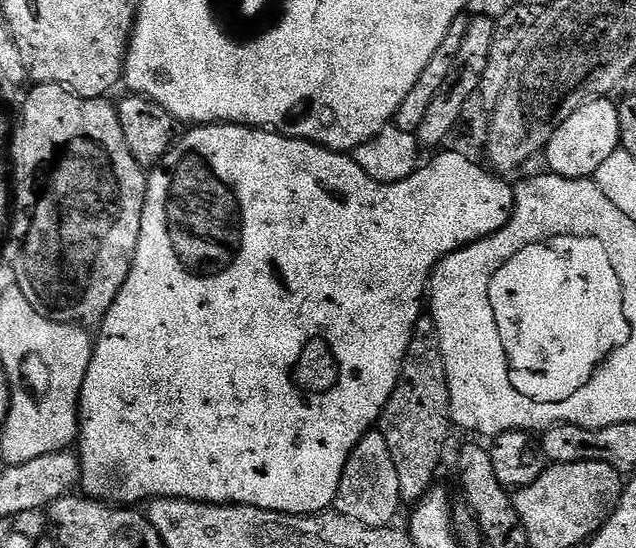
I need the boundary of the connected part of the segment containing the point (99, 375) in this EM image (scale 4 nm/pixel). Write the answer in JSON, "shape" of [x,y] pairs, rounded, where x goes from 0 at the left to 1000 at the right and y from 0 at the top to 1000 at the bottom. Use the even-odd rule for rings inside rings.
{"shape":[[[351,221],[351,223],[346,223],[346,224],[327,224],[327,226],[322,226],[322,228],[305,228],[305,230],[300,230],[300,232],[305,232],[305,234],[302,234],[302,235],[300,235],[300,239],[292,239],[292,241],[289,241],[289,243],[288,243],[288,246],[286,246],[286,241],[285,241],[285,245],[281,245],[281,246],[280,246],[280,248],[278,248],[278,252],[275,252],[275,255],[274,255],[274,259],[272,259],[272,263],[270,263],[270,266],[269,266],[269,270],[267,270],[267,274],[266,274],[266,276],[263,276],[263,277],[261,277],[261,281],[259,281],[259,283],[256,283],[256,285],[255,285],[255,288],[253,288],[253,290],[250,290],[250,292],[248,292],[248,296],[247,296],[247,299],[245,299],[245,303],[244,303],[244,305],[242,305],[242,307],[241,307],[241,310],[237,310],[237,312],[242,312],[242,310],[244,310],[244,312],[242,312],[242,314],[239,314],[239,316],[237,316],[237,319],[236,319],[236,328],[233,328],[233,330],[231,330],[231,334],[230,334],[230,341],[228,341],[228,339],[226,339],[226,354],[228,354],[228,370],[226,370],[226,374],[225,374],[225,396],[223,396],[223,409],[222,409],[222,411],[220,411],[220,432],[219,432],[219,443],[217,443],[217,445],[215,445],[215,447],[214,447],[214,458],[212,458],[212,469],[211,469],[211,480],[209,480],[209,482],[208,482],[208,485],[206,485],[206,495],[204,495],[204,496],[203,496],[203,498],[201,498],[201,505],[200,505],[200,511],[198,511],[198,513],[195,513],[195,520],[193,520],[193,524],[192,524],[192,526],[190,526],[190,527],[189,527],[189,531],[187,531],[187,538],[186,538],[186,540],[184,540],[184,542],[182,542],[182,549],[181,549],[181,551],[179,551],[179,555],[178,555],[178,557],[176,557],[176,558],[173,558],[173,560],[171,560],[171,562],[170,562],[170,566],[168,566],[168,568],[167,568],[167,573],[165,573],[165,577],[164,577],[164,580],[162,580],[162,582],[160,582],[160,584],[159,584],[159,589],[160,589],[160,588],[162,588],[162,589],[160,589],[160,606],[157,606],[157,608],[156,608],[156,611],[151,611],[151,624],[149,624],[149,626],[148,626],[148,650],[146,650],[146,651],[145,651],[145,659],[143,659],[143,661],[142,661],[142,664],[140,664],[140,666],[138,666],[138,681],[137,681],[137,682],[135,682],[135,686],[134,686],[134,688],[132,688],[132,703],[131,703],[131,704],[129,704],[129,734],[127,734],[127,737],[126,737],[126,792],[124,792],[124,796],[123,796],[123,799],[121,799],[121,803],[119,803],[119,825],[121,825],[121,828],[123,828],[123,836],[124,836],[124,838],[126,838],[126,839],[127,839],[127,876],[126,876],[126,881],[127,881],[127,887],[131,887],[131,885],[132,885],[132,887],[135,887],[135,889],[137,889],[137,892],[135,892],[135,891],[134,891],[134,894],[135,894],[135,896],[137,896],[137,898],[140,898],[140,901],[142,901],[142,903],[143,903],[143,905],[148,905],[148,907],[149,907],[149,909],[151,909],[151,911],[154,911],[154,912],[159,912],[159,914],[192,914],[192,912],[186,912],[186,911],[217,911],[217,909],[220,909],[220,907],[222,907],[222,903],[230,903],[230,905],[228,905],[228,907],[233,907],[233,905],[237,905],[237,903],[272,903],[272,905],[277,905],[277,907],[297,907],[297,909],[300,909],[300,911],[310,911],[310,912],[313,912],[313,914],[329,914],[329,916],[332,916],[332,918],[360,918],[360,916],[365,916],[365,918],[392,918],[392,916],[395,916],[395,911],[396,911],[396,907],[398,907],[398,909],[399,909],[399,911],[401,911],[401,912],[403,912],[403,918],[404,918],[404,923],[409,923],[409,925],[420,925],[420,927],[423,927],[423,931],[425,931],[425,932],[451,932],[451,936],[454,936],[454,940],[497,940],[497,938],[500,938],[500,934],[502,934],[502,932],[516,932],[516,931],[520,931],[520,927],[524,927],[524,925],[525,925],[525,923],[527,923],[527,918],[528,918],[528,912],[530,912],[530,909],[531,909],[531,900],[533,900],[533,896],[536,896],[536,894],[538,894],[538,865],[541,865],[541,863],[542,863],[542,861],[544,861],[544,845],[546,845],[546,843],[547,843],[547,841],[549,841],[549,838],[550,838],[550,830],[552,830],[552,827],[553,827],[553,825],[557,825],[557,816],[558,816],[558,814],[560,814],[560,810],[561,810],[561,808],[564,808],[564,805],[568,805],[568,803],[569,803],[569,801],[571,801],[571,799],[572,799],[572,797],[574,797],[574,796],[575,796],[575,790],[577,790],[577,786],[580,786],[580,785],[583,785],[583,781],[586,781],[586,779],[588,779],[588,777],[590,777],[590,774],[593,774],[593,772],[594,772],[594,770],[596,770],[596,766],[599,766],[599,763],[601,763],[601,754],[602,754],[602,750],[605,750],[605,746],[607,746],[607,741],[608,741],[608,739],[610,739],[610,732],[612,732],[612,730],[613,730],[613,726],[615,726],[615,724],[616,724],[616,717],[618,717],[618,715],[619,715],[619,714],[621,714],[621,710],[624,710],[624,708],[626,708],[626,695],[627,695],[627,692],[631,692],[631,688],[632,688],[632,666],[634,666],[634,662],[637,662],[637,661],[638,661],[638,650],[640,650],[640,648],[643,648],[643,644],[645,644],[645,624],[648,624],[648,620],[649,620],[649,619],[651,619],[651,615],[653,615],[653,609],[654,609],[654,599],[656,599],[656,593],[657,593],[657,584],[659,584],[659,582],[662,582],[662,580],[665,580],[665,575],[667,575],[667,540],[668,540],[668,538],[670,538],[670,536],[671,536],[671,531],[673,531],[673,518],[675,518],[675,515],[676,515],[676,504],[678,504],[678,502],[681,502],[681,498],[682,498],[682,485],[686,485],[686,484],[687,484],[687,480],[690,480],[690,476],[692,476],[692,474],[695,474],[695,471],[698,471],[698,469],[700,469],[700,467],[701,467],[701,465],[709,465],[709,464],[711,464],[711,460],[712,460],[712,458],[719,458],[719,456],[720,456],[720,453],[723,453],[723,451],[734,451],[734,447],[737,447],[737,443],[745,443],[745,442],[748,442],[748,438],[752,438],[752,436],[764,436],[764,434],[766,434],[766,432],[769,432],[769,429],[775,429],[775,427],[777,427],[777,423],[780,423],[780,422],[783,422],[783,420],[786,420],[786,418],[788,418],[788,416],[789,416],[789,412],[791,412],[791,411],[794,411],[794,407],[796,407],[796,405],[799,405],[799,403],[800,403],[800,401],[802,401],[802,400],[803,400],[803,396],[805,396],[805,394],[808,394],[808,381],[810,381],[810,376],[811,376],[811,341],[810,341],[810,336],[807,336],[807,338],[805,338],[805,336],[802,336],[802,334],[800,334],[800,330],[799,330],[799,328],[796,328],[796,327],[788,327],[788,323],[789,323],[789,325],[796,325],[796,323],[791,323],[791,321],[789,321],[789,319],[788,319],[788,318],[783,318],[783,316],[778,316],[778,314],[777,314],[777,312],[775,312],[775,310],[772,310],[772,307],[770,307],[770,305],[769,305],[769,303],[764,303],[764,301],[759,301],[759,305],[756,305],[756,301],[755,301],[755,299],[752,299],[752,297],[750,297],[750,294],[748,294],[748,292],[745,292],[745,290],[750,290],[750,288],[745,288],[745,286],[741,286],[741,285],[739,285],[739,283],[737,283],[737,281],[733,281],[733,279],[728,279],[728,277],[726,277],[726,276],[725,276],[725,274],[720,274],[720,272],[717,272],[717,276],[701,276],[701,277],[698,277],[698,279],[697,279],[697,283],[689,283],[689,285],[686,285],[686,286],[684,286],[684,290],[682,290],[682,292],[679,292],[679,294],[678,294],[678,297],[676,297],[676,299],[673,299],[673,301],[671,301],[671,305],[670,305],[670,299],[668,299],[668,301],[664,301],[664,303],[659,303],[659,307],[657,307],[657,310],[656,310],[656,312],[648,312],[648,314],[643,314],[643,318],[640,318],[640,319],[638,319],[638,321],[637,321],[637,323],[626,323],[626,325],[621,325],[621,327],[626,327],[626,328],[623,328],[623,330],[621,330],[621,334],[613,334],[613,332],[615,332],[615,330],[602,330],[602,328],[597,328],[597,327],[588,327],[588,325],[585,325],[585,323],[583,323],[583,319],[582,319],[582,318],[579,318],[579,314],[575,314],[575,310],[574,310],[574,308],[571,308],[571,307],[569,307],[569,303],[568,303],[568,301],[564,301],[564,297],[563,297],[563,294],[561,294],[561,288],[558,288],[558,285],[557,285],[557,283],[555,283],[555,281],[550,281],[550,279],[539,279],[539,277],[536,277],[536,276],[533,276],[533,274],[530,274],[530,272],[520,272],[520,270],[517,270],[517,268],[508,268],[508,266],[506,266],[506,263],[503,263],[503,261],[497,261],[497,259],[492,259],[492,257],[489,257],[489,255],[484,255],[484,254],[478,254],[478,252],[473,252],[473,250],[464,250],[464,248],[462,248],[462,246],[461,246],[461,245],[456,245],[456,243],[445,243],[445,241],[443,241],[443,239],[442,239],[442,237],[437,237],[437,235],[420,235],[420,234],[417,234],[417,232],[403,232],[403,230],[398,230],[398,228],[382,228],[382,226],[379,226],[379,224],[365,224],[365,223],[360,223],[360,221]]]}

